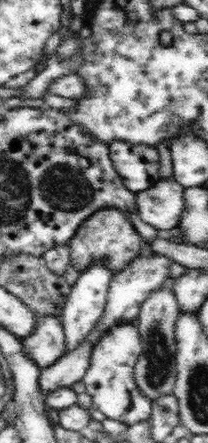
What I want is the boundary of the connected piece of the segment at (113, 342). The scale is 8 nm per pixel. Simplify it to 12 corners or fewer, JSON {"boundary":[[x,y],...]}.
{"boundary":[[131,321],[105,329],[81,381],[92,409],[127,427],[146,420]]}

